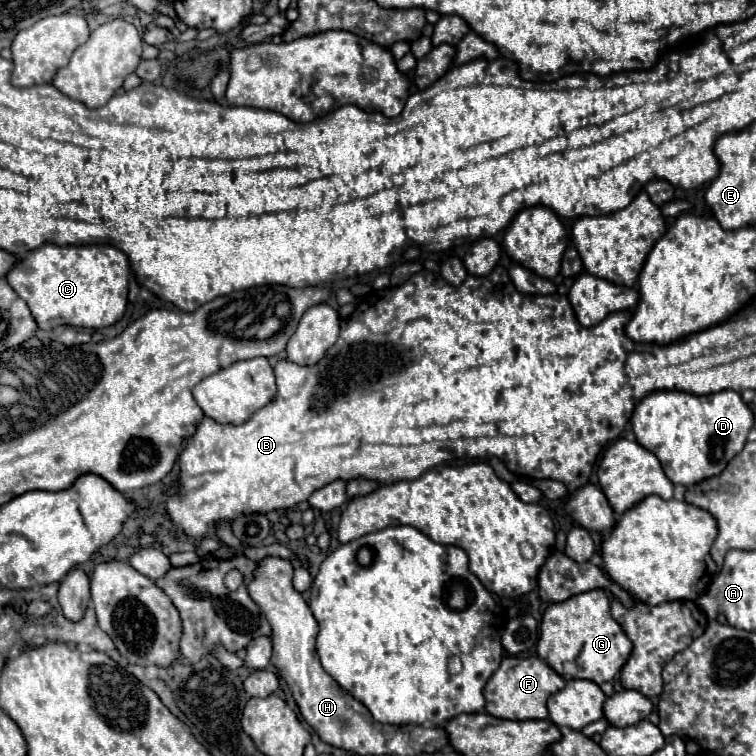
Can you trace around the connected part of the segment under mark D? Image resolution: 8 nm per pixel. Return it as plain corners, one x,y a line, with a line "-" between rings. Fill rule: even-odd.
659,390
645,396
631,418
637,442
661,460
661,466
673,484
685,488
721,474
729,460
743,450
753,422
751,408
735,390
707,396

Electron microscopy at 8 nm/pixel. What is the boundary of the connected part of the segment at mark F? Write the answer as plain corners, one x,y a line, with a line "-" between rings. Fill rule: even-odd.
539,656
503,658
499,670
489,678
485,686
485,710
491,716
505,720
543,720
547,718
547,698
565,686
563,676
559,676
545,660

